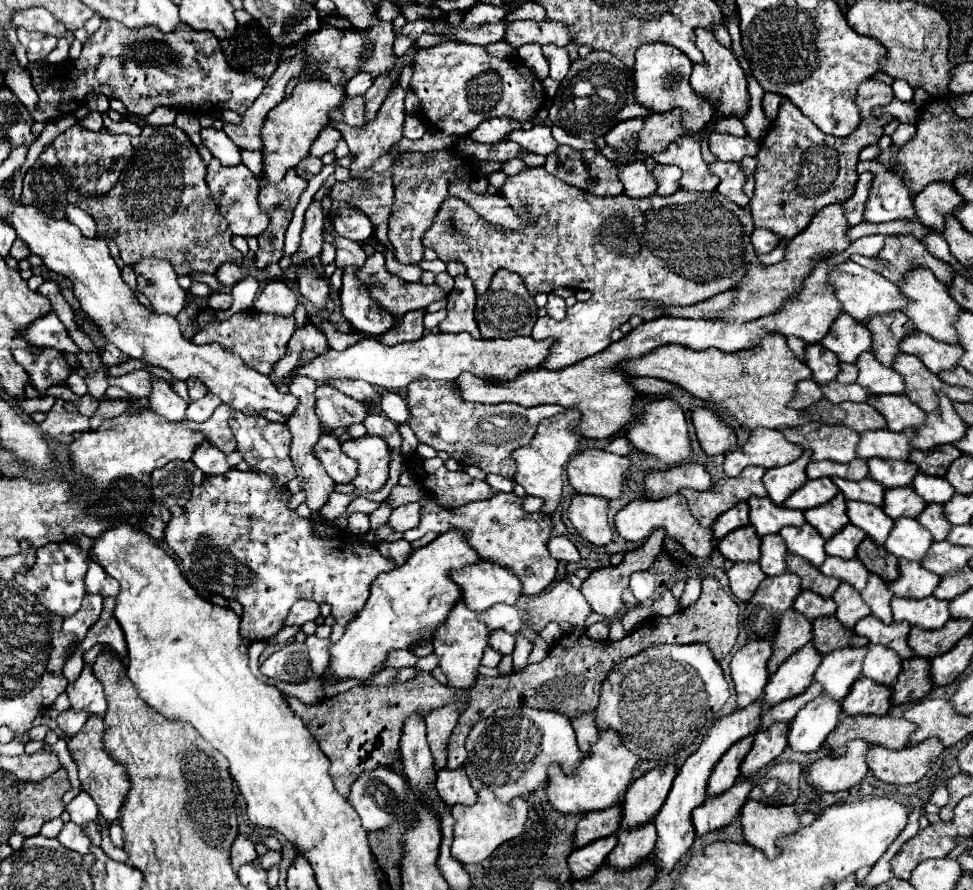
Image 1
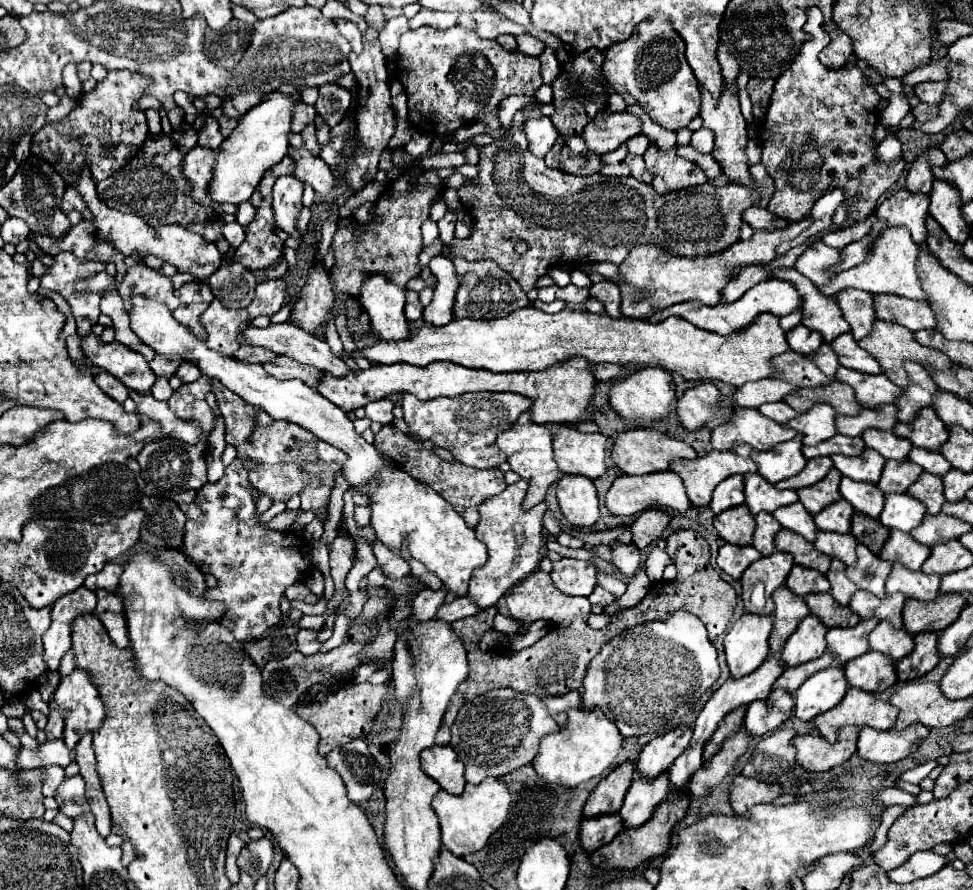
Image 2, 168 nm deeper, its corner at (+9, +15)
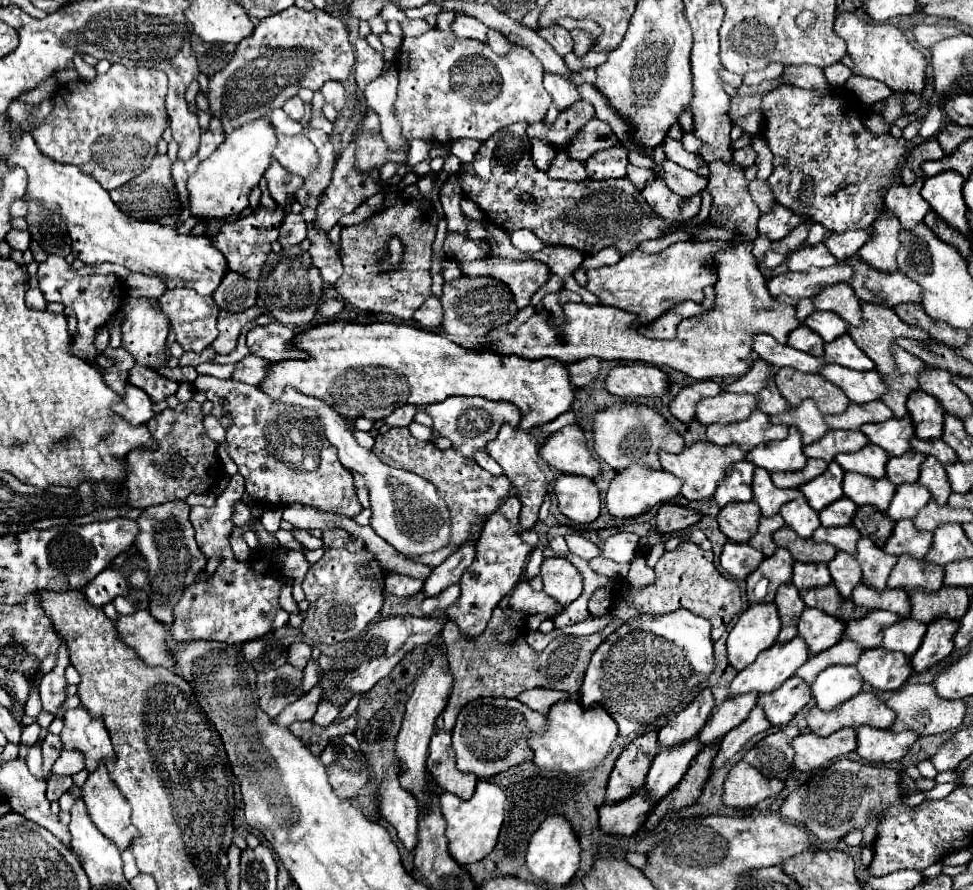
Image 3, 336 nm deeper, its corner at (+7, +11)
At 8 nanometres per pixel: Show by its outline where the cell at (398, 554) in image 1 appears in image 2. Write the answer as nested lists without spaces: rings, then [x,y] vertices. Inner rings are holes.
[[[379,539],[373,541],[373,553],[379,561],[379,567],[383,569],[383,573],[391,579],[401,579],[405,575],[409,575],[409,565],[403,557],[399,557],[397,553],[393,553],[385,543],[381,543]]]

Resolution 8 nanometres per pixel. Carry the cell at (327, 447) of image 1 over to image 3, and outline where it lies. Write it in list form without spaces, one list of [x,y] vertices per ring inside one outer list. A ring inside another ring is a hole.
[[[199,375],[193,383],[193,387],[207,395],[207,399],[213,403],[211,415],[217,417],[217,421],[223,425],[227,433],[227,453],[237,463],[239,473],[245,477],[245,489],[253,499],[265,499],[273,505],[311,505],[321,511],[329,513],[341,513],[347,517],[355,517],[361,513],[361,503],[355,495],[353,475],[343,469],[337,449],[327,441],[323,433],[323,425],[319,425],[319,419],[309,409],[299,409],[297,405],[271,405],[271,397],[263,393],[255,385],[245,385],[233,379],[217,379],[211,375]]]

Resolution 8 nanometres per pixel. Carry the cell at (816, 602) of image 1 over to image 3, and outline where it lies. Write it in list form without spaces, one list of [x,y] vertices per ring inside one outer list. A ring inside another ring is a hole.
[[[795,563],[793,567],[793,585],[797,589],[823,587],[831,583],[831,575],[827,565],[811,565],[811,563]]]

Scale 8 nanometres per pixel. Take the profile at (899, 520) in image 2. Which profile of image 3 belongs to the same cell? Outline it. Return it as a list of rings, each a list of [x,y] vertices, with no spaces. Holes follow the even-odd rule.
[[[919,483],[899,485],[887,513],[893,521],[911,519],[917,515],[919,509],[923,509],[929,503],[929,499],[931,499],[929,489],[923,489],[923,485],[919,485]]]

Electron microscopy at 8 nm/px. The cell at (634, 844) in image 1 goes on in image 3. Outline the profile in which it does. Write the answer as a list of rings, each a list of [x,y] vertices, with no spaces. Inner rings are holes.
[[[699,739],[687,741],[687,745],[675,745],[675,749],[661,749],[653,759],[649,775],[645,779],[645,789],[649,795],[659,801],[663,799],[685,775],[691,759],[701,751]]]

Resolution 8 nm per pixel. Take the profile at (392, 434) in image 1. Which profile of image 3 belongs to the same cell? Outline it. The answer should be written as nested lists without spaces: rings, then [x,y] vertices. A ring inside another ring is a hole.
[[[403,405],[395,409],[389,417],[385,417],[385,423],[391,427],[409,427],[413,423],[413,417],[417,413],[415,405]]]

